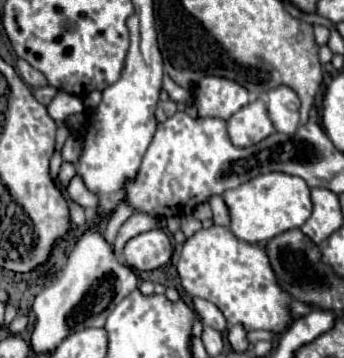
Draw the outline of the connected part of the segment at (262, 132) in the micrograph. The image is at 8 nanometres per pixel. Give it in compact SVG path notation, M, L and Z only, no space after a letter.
M255 100L227 120L227 132L233 146L247 148L273 134L275 128L267 116L265 104L261 100Z

